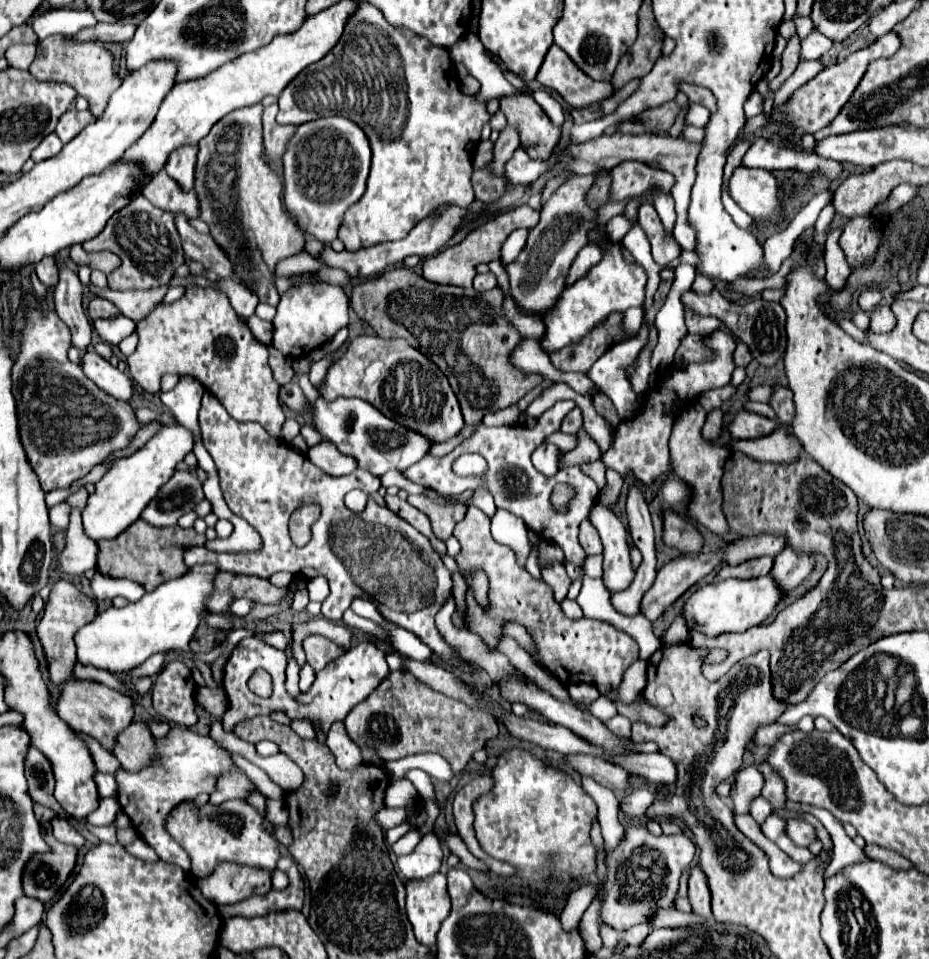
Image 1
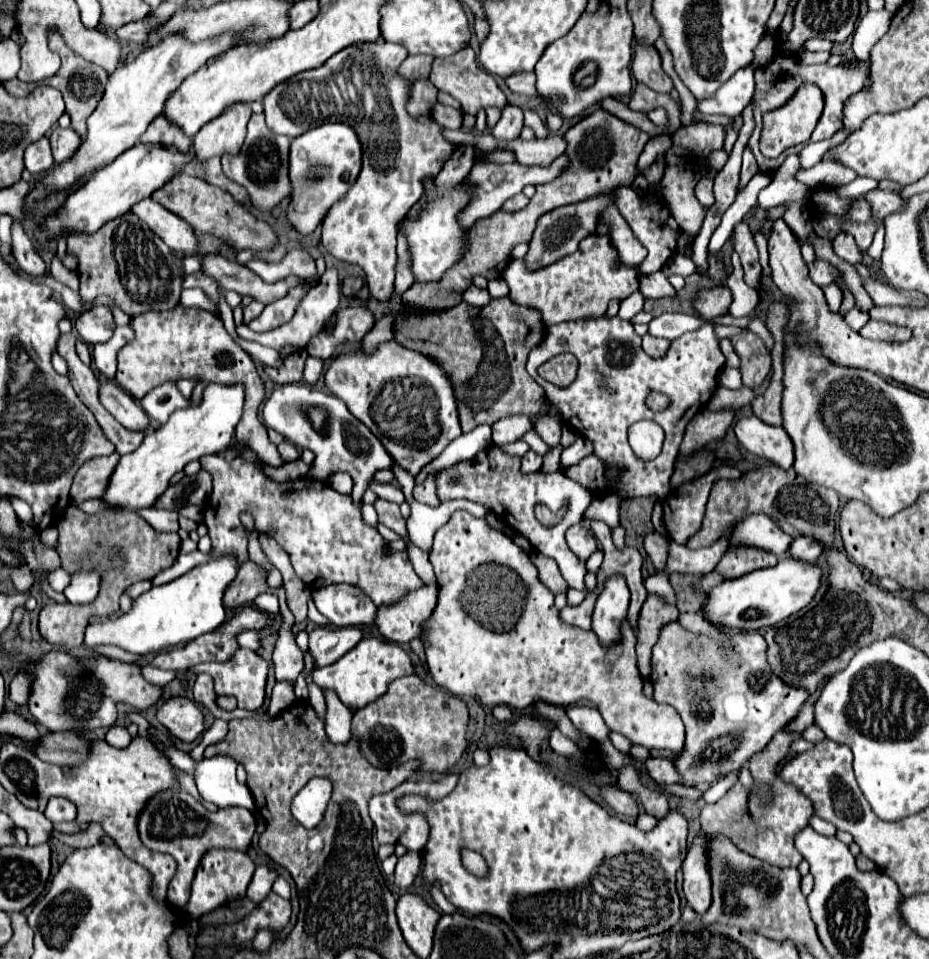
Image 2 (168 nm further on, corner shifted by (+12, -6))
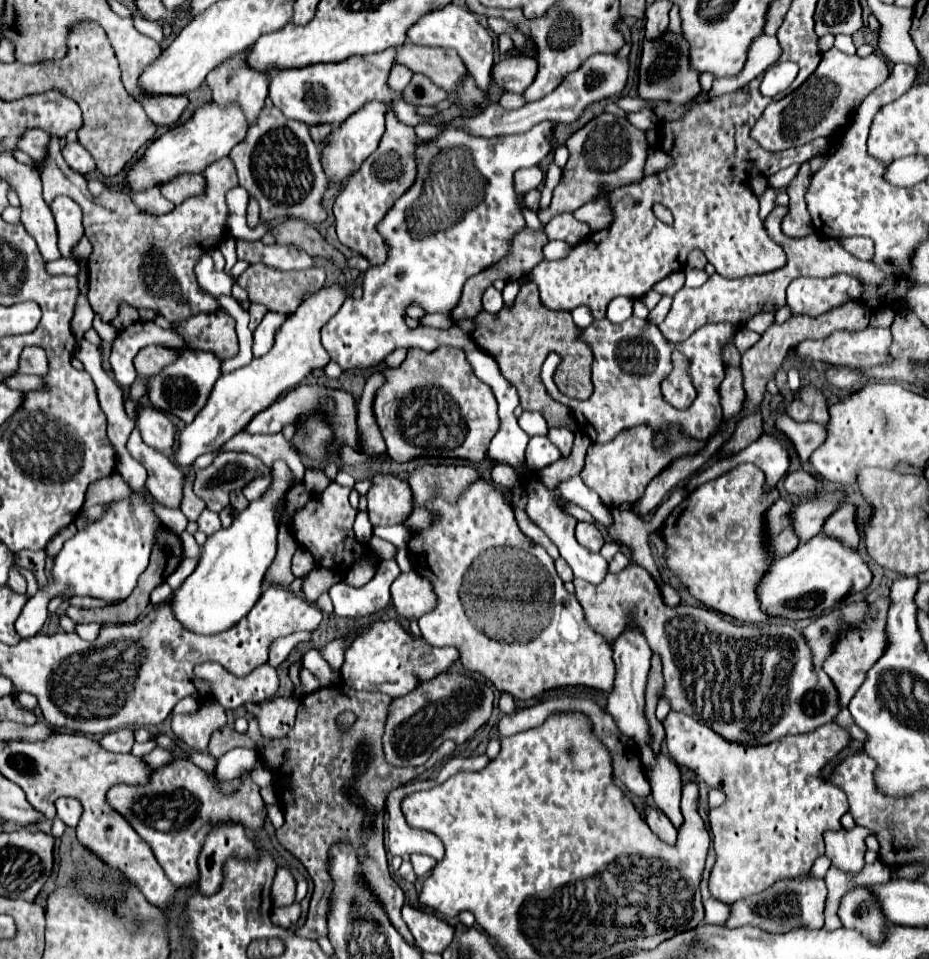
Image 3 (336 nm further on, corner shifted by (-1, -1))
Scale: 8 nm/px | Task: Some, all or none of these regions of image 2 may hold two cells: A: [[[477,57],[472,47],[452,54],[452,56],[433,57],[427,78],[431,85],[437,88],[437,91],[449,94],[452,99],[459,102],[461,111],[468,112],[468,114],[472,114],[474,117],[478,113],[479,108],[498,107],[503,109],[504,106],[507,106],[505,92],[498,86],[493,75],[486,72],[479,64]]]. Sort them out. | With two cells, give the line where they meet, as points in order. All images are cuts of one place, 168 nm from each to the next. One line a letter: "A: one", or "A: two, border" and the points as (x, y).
A: one

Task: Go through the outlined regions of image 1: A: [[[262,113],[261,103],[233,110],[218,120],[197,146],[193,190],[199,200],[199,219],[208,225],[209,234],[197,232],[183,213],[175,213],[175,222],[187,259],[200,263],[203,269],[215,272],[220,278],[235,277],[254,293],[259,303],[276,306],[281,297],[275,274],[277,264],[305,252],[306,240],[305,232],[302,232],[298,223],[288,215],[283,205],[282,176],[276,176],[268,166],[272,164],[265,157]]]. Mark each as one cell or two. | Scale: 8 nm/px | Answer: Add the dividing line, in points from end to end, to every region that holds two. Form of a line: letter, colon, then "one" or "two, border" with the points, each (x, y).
A: two, border (209, 234), (221, 252), (230, 261), (232, 275)

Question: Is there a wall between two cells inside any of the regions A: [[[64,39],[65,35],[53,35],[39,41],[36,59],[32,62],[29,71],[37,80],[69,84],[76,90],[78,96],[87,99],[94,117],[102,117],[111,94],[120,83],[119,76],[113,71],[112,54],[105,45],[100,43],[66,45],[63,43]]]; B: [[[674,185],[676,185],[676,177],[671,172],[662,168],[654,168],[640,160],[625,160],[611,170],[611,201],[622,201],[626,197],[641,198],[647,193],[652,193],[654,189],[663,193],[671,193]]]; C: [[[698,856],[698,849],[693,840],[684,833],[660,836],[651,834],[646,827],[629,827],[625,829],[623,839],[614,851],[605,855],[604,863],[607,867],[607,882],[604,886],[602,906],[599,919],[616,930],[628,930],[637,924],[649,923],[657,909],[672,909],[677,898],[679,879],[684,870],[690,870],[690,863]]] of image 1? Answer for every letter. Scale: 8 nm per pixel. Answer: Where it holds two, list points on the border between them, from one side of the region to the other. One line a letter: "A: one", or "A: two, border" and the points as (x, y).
A: one
B: one
C: one

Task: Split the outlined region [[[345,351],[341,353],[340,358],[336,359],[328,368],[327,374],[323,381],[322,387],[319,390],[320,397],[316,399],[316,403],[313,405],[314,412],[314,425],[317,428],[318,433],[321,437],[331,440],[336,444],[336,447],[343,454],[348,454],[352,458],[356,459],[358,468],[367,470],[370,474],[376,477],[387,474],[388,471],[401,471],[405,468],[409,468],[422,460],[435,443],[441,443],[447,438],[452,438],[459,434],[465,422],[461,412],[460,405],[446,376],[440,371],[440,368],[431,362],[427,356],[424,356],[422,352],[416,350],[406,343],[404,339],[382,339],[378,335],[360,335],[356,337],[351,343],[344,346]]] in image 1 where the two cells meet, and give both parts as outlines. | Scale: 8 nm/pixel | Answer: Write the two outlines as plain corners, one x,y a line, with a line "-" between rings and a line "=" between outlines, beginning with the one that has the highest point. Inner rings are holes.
360,335
344,346
345,351
328,368
319,390
320,397
334,401
341,397
362,398
382,414
405,428
429,436
435,443
459,434
465,422
460,405
446,376
422,352
404,339
382,339
=
318,397
313,405
314,425
321,437
331,440
343,454
348,454
356,459
358,468
367,470
376,477
387,474
388,471
401,471
409,468
422,460
435,445
429,436
424,436
420,432
416,432
411,428
405,428
398,421
392,420
362,398
341,397
334,401
327,401

